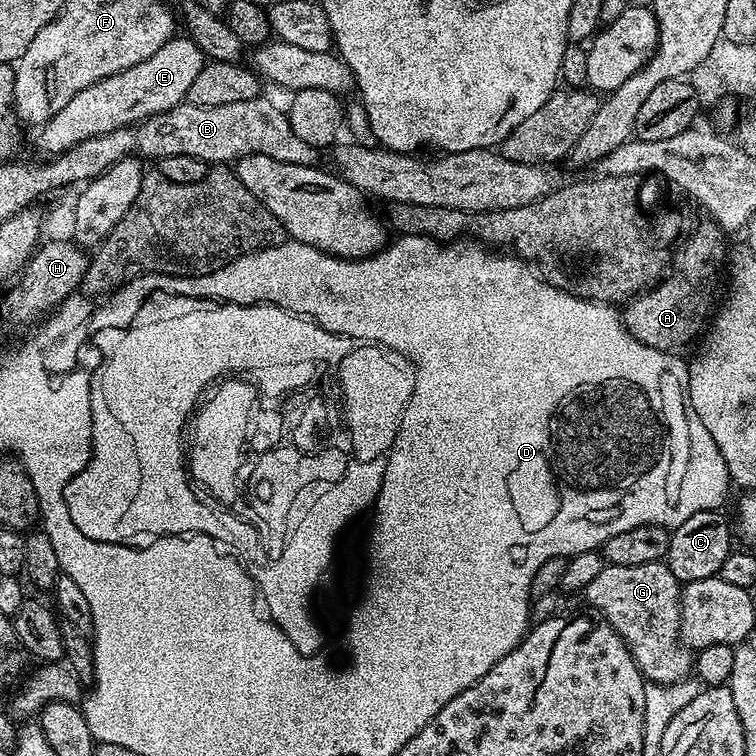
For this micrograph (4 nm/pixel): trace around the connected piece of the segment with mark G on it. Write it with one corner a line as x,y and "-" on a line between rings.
656,560
640,566
609,564
582,593
583,599
600,608
599,615
624,639
645,681
653,684
687,680
694,668
693,653
680,639
681,587
667,563

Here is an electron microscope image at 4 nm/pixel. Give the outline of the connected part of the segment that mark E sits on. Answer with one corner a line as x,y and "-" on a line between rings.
177,34
171,40
167,40
162,46
162,50
154,50
146,62
138,62
138,66
130,66
130,70
122,70
110,78
102,78
94,82
94,86
86,86
58,114
54,114
48,120
48,123
39,129
40,148
49,157
59,156
60,153
78,146
80,142
86,142
95,136
110,134
119,128
131,128
142,120
148,120
151,116
163,116
174,106
185,103
188,98
190,85
194,78
198,78
198,70
202,70
206,63
206,57
201,48
195,44
191,36
187,34

